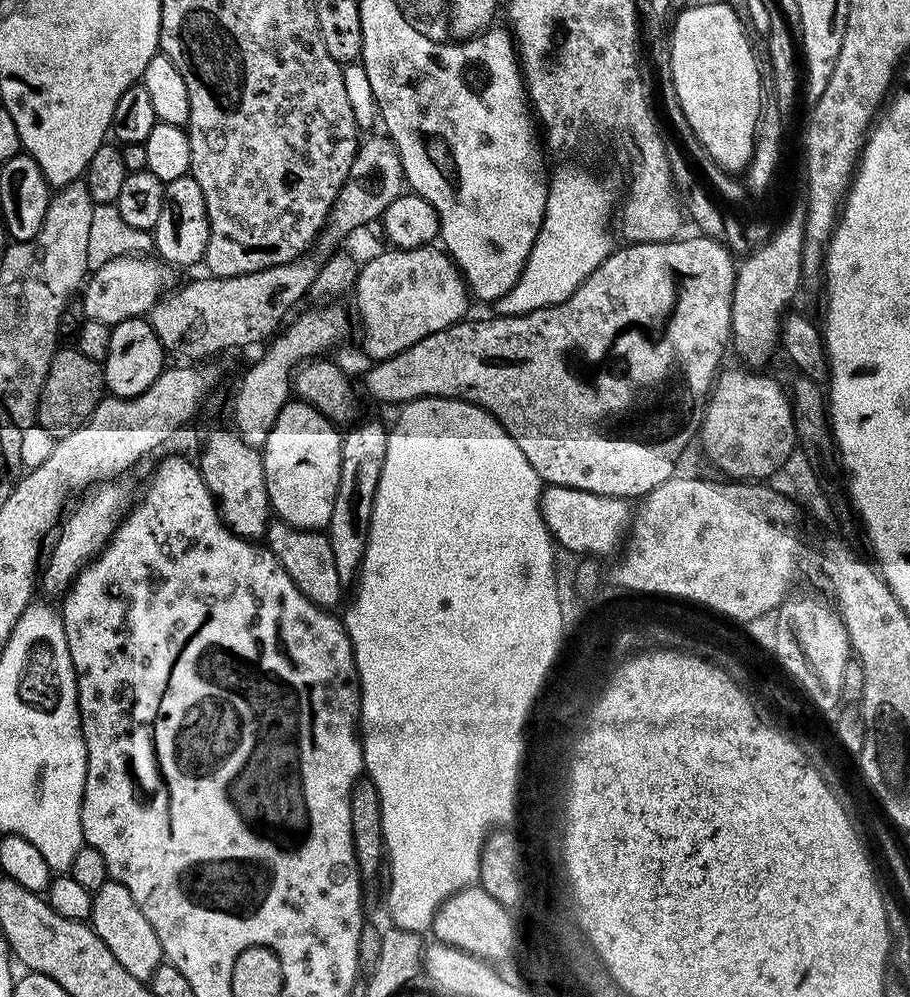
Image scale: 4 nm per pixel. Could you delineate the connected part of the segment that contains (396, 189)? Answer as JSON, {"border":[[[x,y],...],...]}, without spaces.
{"border":[[[379,134],[361,143],[356,149],[356,157],[348,171],[346,182],[328,213],[328,222],[318,237],[318,244],[327,250],[335,249],[351,232],[367,226],[371,220],[379,221],[384,212],[400,196],[405,195],[406,181],[400,161],[400,154],[391,136]]]}

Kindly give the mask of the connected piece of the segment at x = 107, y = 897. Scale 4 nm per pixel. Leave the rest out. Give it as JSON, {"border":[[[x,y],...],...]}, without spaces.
{"border":[[[109,882],[95,892],[90,923],[96,929],[98,938],[110,946],[110,954],[114,954],[114,958],[118,958],[118,962],[122,962],[122,966],[134,974],[134,978],[151,981],[162,963],[160,943],[126,886]]]}

